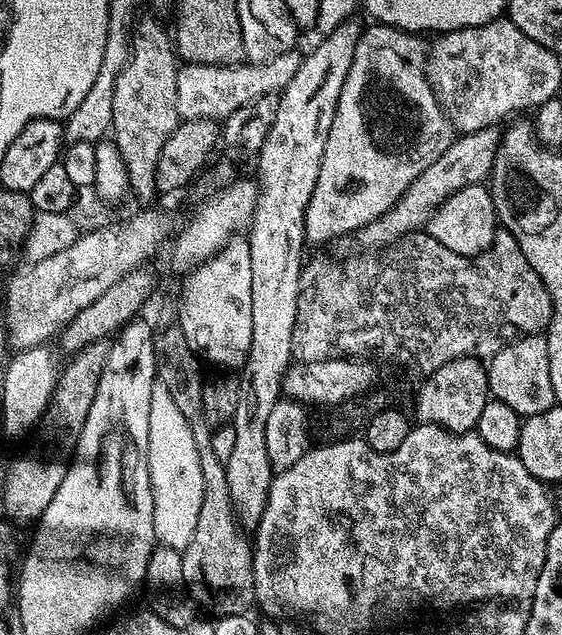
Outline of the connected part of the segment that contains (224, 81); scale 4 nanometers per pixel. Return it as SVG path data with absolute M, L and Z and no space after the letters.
M295 49L288 53L280 53L267 63L243 61L232 65L204 65L203 63L187 63L178 69L178 114L183 120L212 119L224 121L236 109L248 105L265 95L277 96L296 77L296 69L300 69L304 55Z

